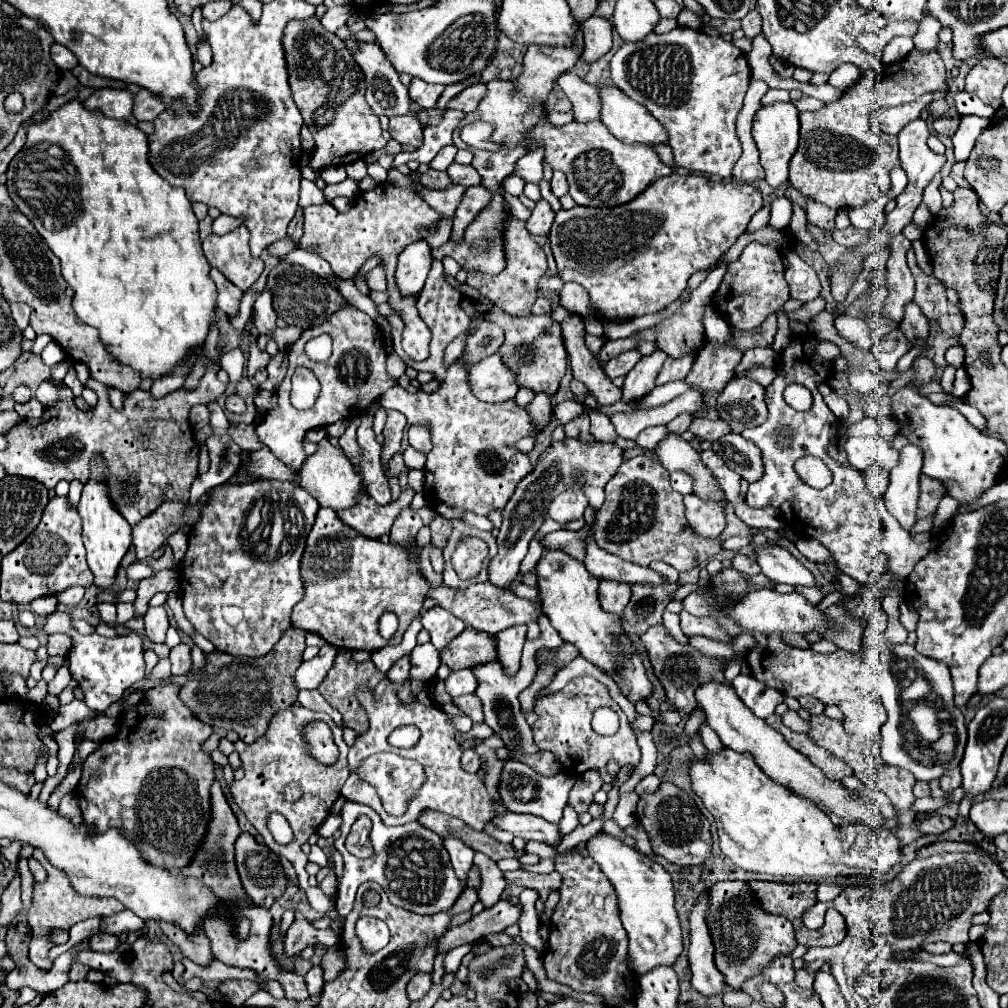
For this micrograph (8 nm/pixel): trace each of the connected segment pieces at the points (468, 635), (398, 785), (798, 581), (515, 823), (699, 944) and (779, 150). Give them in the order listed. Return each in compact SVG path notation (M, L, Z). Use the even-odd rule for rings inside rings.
M468 626L462 634L450 640L444 650L440 650L440 660L450 670L462 670L470 668L472 664L496 660L496 648L490 642L490 634L478 632Z
M382 752L370 756L360 768L360 776L376 786L388 814L402 816L406 802L416 794L424 780L422 766L398 754Z
M768 546L758 550L756 560L762 572L774 582L784 582L790 586L816 586L814 574L780 546Z
M508 812L504 818L492 820L492 822L496 826L512 832L514 836L520 836L524 840L538 840L538 842L544 842L544 844L550 844L550 846L558 846L564 838L558 830L558 824L542 820L540 816Z
M702 894L690 914L690 950L688 962L692 972L692 986L702 996L724 994L728 984L724 974L714 964L714 946L706 926L708 894Z
M776 102L772 106L764 106L754 116L752 138L760 150L760 164L766 170L766 182L774 188L788 180L788 162L798 146L798 130L800 130L798 110L792 102Z

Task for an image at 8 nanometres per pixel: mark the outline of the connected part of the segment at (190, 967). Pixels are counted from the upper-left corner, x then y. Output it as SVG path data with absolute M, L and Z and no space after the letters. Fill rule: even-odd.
M182 958L182 964L186 968L184 980L190 980L192 976L200 976L204 982L202 990L212 990L212 982L222 982L222 980L256 980L258 974L248 968L238 968L238 966L226 966L220 960L212 958L208 966L198 966L190 958Z

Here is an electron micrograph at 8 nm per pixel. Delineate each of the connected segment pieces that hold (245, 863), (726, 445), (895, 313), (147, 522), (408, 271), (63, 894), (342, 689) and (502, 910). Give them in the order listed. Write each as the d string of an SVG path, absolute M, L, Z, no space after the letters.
M242 832L236 842L236 866L254 904L264 902L268 892L280 898L286 892L286 874L280 856L272 852L266 844L258 842L254 834Z
M730 432L722 436L712 444L712 450L728 464L728 468L738 472L744 480L754 482L762 478L764 474L762 452L754 442L742 438L740 434Z
M902 234L894 236L890 240L890 258L888 258L888 272L886 272L886 284L890 288L890 296L886 298L884 316L900 322L904 304L912 300L914 296L914 276L906 264L906 252L910 250L910 240Z
M206 494L200 498L200 502L192 508L192 512L186 510L186 504L182 502L162 502L152 514L144 516L138 524L132 526L132 544L136 548L136 558L144 560L148 556L152 556L152 552L156 548L160 548L166 538L184 522L184 514L186 518L194 524L200 512L200 504L206 500Z
M426 240L412 242L398 258L396 284L402 294L416 294L422 290L424 280L432 266L432 246Z
M34 850L34 854L42 854L42 866L48 872L46 882L36 882L34 884L34 902L32 908L28 912L28 924L32 926L32 942L30 942L30 960L38 966L38 968L50 968L52 962L48 960L48 950L52 948L52 944L46 940L48 932L58 928L58 930L68 930L72 924L86 920L86 918L94 918L94 916L114 916L118 912L124 910L124 904L118 902L116 898L98 898L98 896L82 896L78 890L74 890L74 886L70 884L70 878L66 876L66 872L62 872L60 868L52 866L50 860L44 856L42 850Z
M344 652L344 654L338 654L338 656L336 656L334 666L330 668L328 678L324 678L324 682L320 684L318 690L320 690L320 694L326 698L326 702L330 702L330 706L334 706L334 708L342 714L344 726L350 728L350 730L354 730L354 732L358 732L358 734L362 734L362 732L366 732L366 730L370 728L370 722L368 722L366 710L362 708L360 700L356 698L356 690L358 690L358 688L370 690L370 688L374 688L382 678L384 678L384 676L382 676L380 670L374 666L372 660L368 660L368 662L356 662L350 652Z
M500 900L492 908L484 908L480 914L472 916L466 924L448 928L448 932L438 942L440 952L442 952L442 948L450 950L460 944L478 942L488 934L502 932L506 926L516 924L520 914L522 914L522 906L514 906L508 900Z

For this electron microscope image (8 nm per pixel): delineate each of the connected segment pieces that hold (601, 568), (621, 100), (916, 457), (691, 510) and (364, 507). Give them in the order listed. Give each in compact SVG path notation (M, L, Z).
M588 536L588 554L584 560L586 570L596 576L598 580L610 580L610 582L626 582L626 584L638 584L638 582L650 582L650 584L666 584L666 578L654 572L648 566L630 564L626 560L618 560L618 556L610 556L594 544L594 538Z
M602 84L598 96L602 106L602 122L618 140L626 144L666 142L666 132L662 124L642 104L626 96L620 88Z
M912 444L900 450L900 464L890 472L890 484L884 494L888 512L900 522L900 526L910 532L918 522L918 476L922 468L922 452Z
M696 494L684 496L686 518L694 532L706 538L716 538L726 528L726 500L704 500Z
M408 488L400 494L396 502L382 506L382 504L376 504L366 492L360 492L358 504L354 504L352 508L340 510L338 518L362 536L380 538L382 534L390 532L398 514L412 502L412 496L414 496L414 490Z

